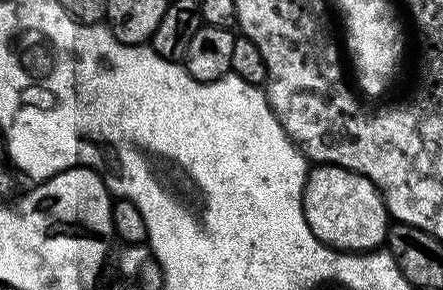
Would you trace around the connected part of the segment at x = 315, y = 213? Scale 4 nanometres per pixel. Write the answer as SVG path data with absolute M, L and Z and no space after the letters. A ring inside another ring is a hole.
M315 165L306 175L302 207L308 228L325 246L347 252L374 252L386 241L388 215L378 189L343 166Z

